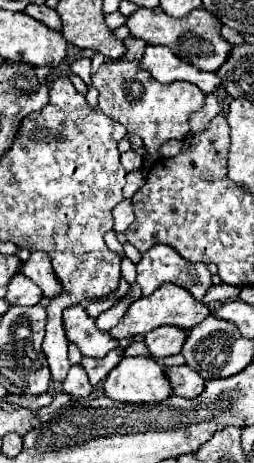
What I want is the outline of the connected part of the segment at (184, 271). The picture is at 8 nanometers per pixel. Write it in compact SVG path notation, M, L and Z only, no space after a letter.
M156 244L144 252L136 270L136 284L142 288L144 296L150 296L160 284L172 282L186 288L196 300L202 300L212 286L212 274L206 264L192 264L166 244Z

